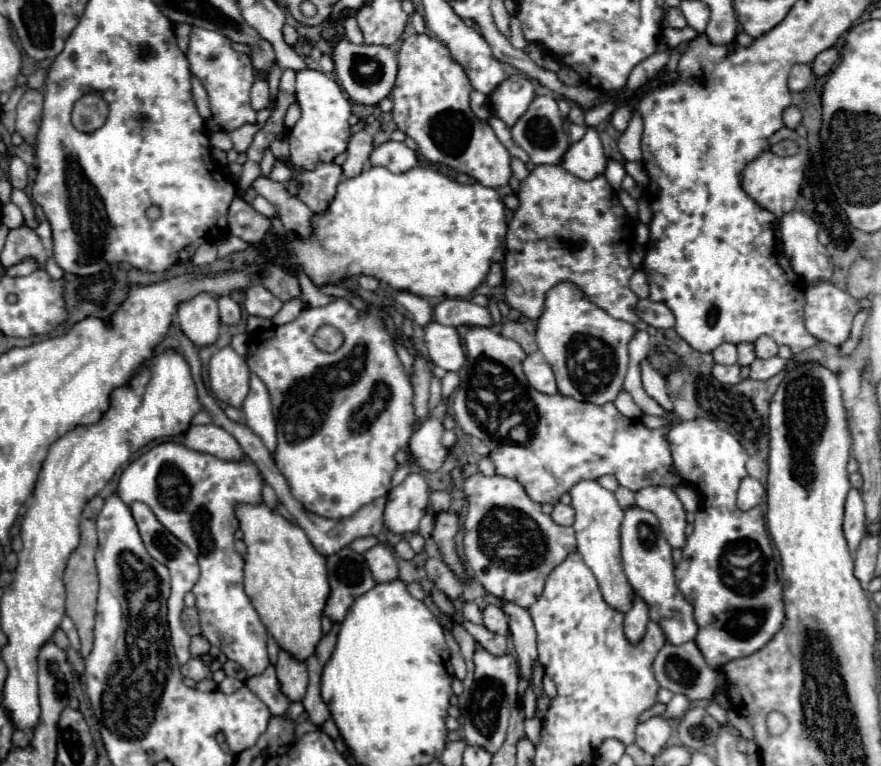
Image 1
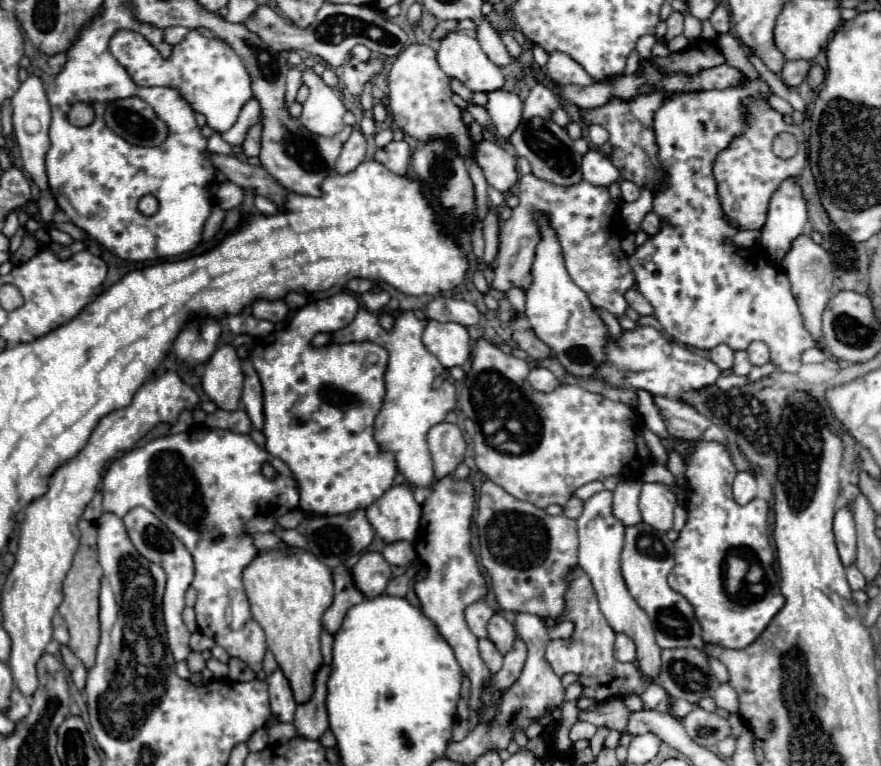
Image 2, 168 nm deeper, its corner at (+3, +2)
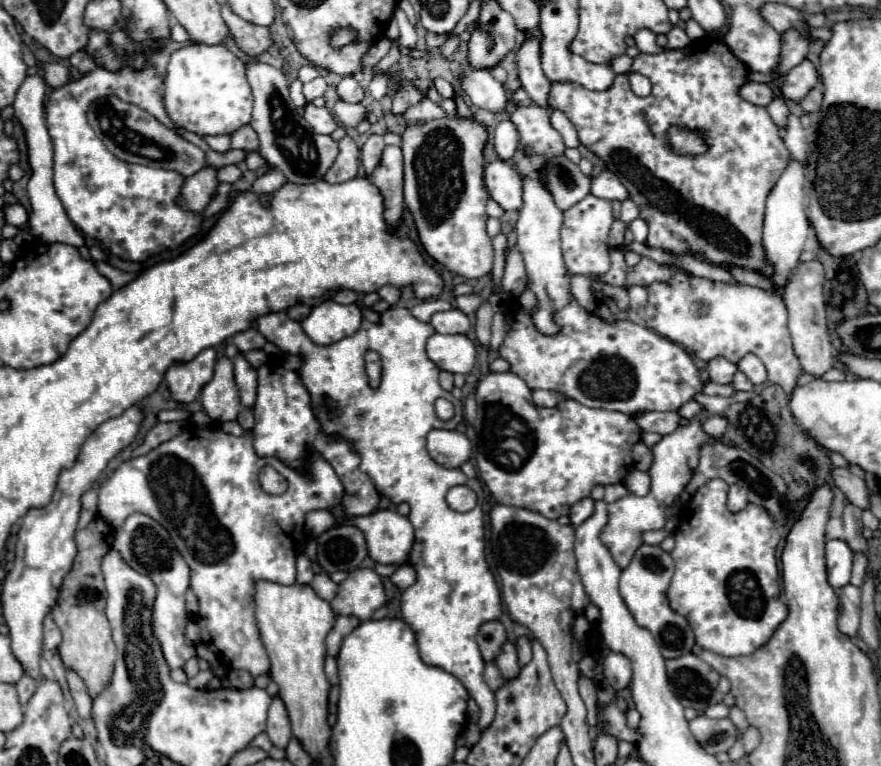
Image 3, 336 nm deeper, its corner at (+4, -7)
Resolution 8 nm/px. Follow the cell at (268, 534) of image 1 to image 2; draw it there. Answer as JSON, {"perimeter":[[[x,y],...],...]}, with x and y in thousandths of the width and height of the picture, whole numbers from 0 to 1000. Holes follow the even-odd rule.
{"perimeter":[[[329,715],[327,721],[295,721],[277,744],[277,768],[284,783],[286,804],[297,817],[304,849],[311,854],[318,875],[327,885],[336,916],[354,911],[356,883],[368,867],[363,854],[363,825],[368,796],[377,789],[377,747],[356,723]]]}

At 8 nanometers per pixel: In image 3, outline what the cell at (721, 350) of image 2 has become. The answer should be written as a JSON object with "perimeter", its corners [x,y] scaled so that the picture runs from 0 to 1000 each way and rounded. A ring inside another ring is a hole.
{"perimeter":[[[812,466],[802,474],[802,487],[809,500],[830,500],[834,484],[837,484],[837,477],[825,471],[823,466]]]}

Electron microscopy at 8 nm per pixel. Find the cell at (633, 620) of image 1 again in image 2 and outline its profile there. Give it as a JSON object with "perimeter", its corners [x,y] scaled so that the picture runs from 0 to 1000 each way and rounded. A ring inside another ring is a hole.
{"perimeter":[[[701,828],[699,841],[697,841],[697,854],[699,854],[699,862],[704,862],[704,864],[720,864],[722,843],[720,843],[717,833],[713,833],[711,828]]]}

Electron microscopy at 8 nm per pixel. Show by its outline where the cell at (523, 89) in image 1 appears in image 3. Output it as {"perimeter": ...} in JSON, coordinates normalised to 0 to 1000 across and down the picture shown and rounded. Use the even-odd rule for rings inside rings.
{"perimeter":[[[573,155],[562,166],[560,189],[562,189],[562,197],[566,200],[569,208],[575,210],[575,208],[585,205],[585,197],[589,192],[589,171],[587,171],[582,158]]]}

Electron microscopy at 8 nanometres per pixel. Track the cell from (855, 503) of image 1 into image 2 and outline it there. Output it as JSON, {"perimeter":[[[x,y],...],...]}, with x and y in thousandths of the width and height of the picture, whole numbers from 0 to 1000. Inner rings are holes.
{"perimeter":[[[956,663],[947,674],[947,702],[953,731],[958,739],[965,739],[972,731],[972,687],[965,663]]]}

